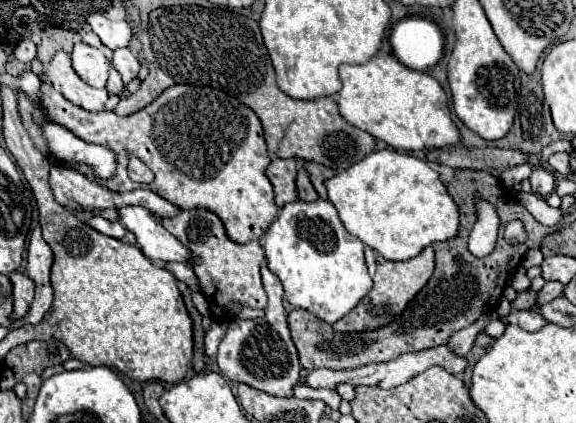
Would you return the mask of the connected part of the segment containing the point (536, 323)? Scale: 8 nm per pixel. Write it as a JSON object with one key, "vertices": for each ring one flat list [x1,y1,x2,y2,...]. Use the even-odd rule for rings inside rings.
{"vertices":[[526,309,526,311,512,311,506,317,508,323,516,323,518,327,522,327,524,331,538,331,542,329,548,321,540,315,538,309]]}

